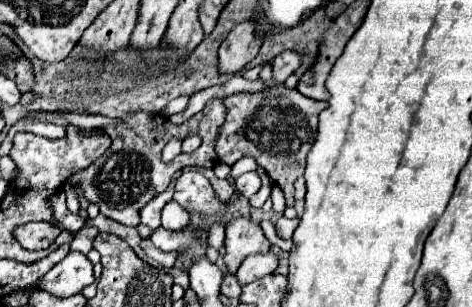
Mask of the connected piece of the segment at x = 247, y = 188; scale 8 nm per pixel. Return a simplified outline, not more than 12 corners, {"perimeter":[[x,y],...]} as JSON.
{"perimeter":[[248,171],[234,179],[234,187],[246,199],[260,189],[260,175]]}

